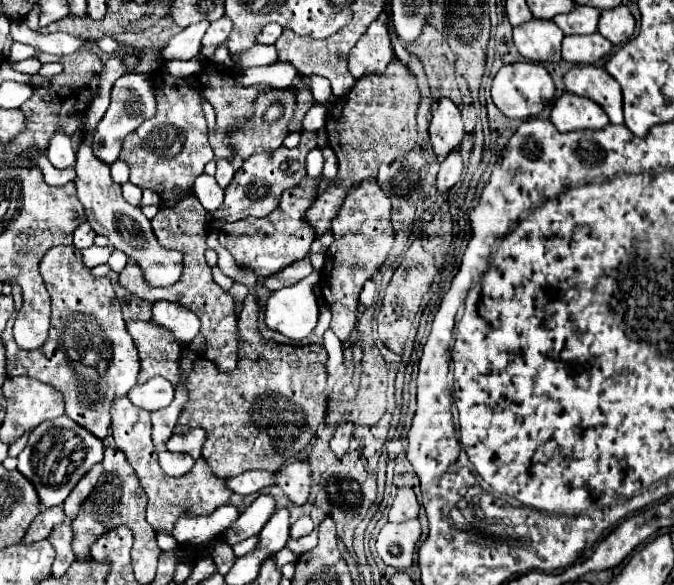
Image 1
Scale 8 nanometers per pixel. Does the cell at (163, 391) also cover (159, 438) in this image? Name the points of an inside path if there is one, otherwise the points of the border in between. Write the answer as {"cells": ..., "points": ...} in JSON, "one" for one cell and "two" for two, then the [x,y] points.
{"cells":"two","points":[[152,413],[161,408],[166,408],[173,402],[175,395],[174,385]]}

